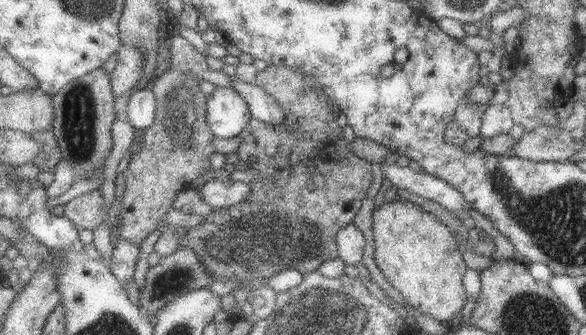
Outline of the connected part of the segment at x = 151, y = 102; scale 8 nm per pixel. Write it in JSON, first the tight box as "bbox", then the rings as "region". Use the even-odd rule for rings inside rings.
{"bbox":[127,87,157,133],"region":[[[150,87],[137,90],[130,96],[127,106],[128,117],[140,133],[155,124],[157,105],[156,93]]]}

